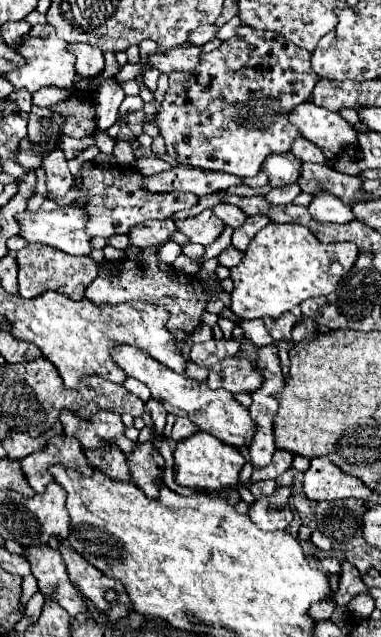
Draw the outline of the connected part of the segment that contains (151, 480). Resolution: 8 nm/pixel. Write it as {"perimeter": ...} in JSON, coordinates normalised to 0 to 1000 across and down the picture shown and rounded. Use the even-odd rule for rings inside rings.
{"perimeter":[[[402,694],[354,697],[349,710],[333,713],[333,732],[344,750],[386,779],[417,776],[412,757],[433,741],[433,722],[417,713],[417,706],[402,700]]]}

